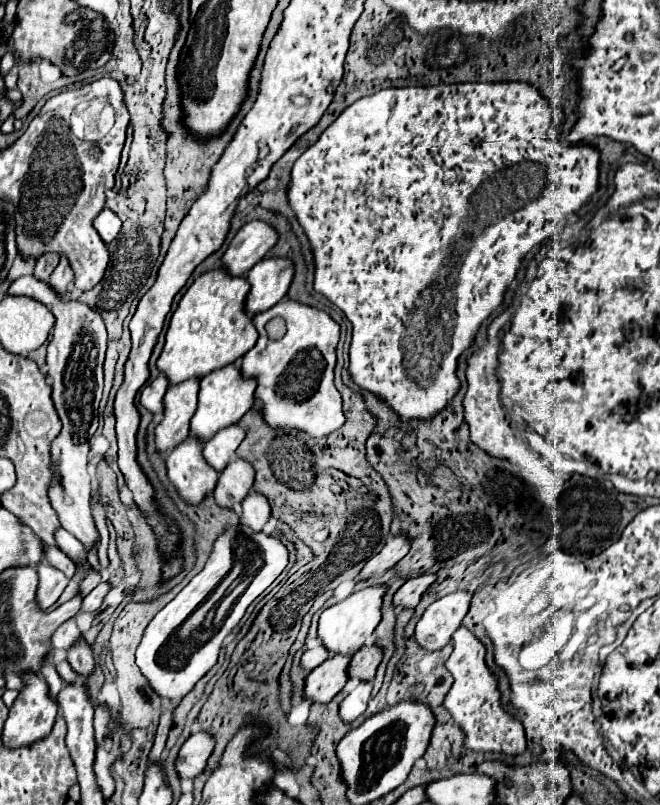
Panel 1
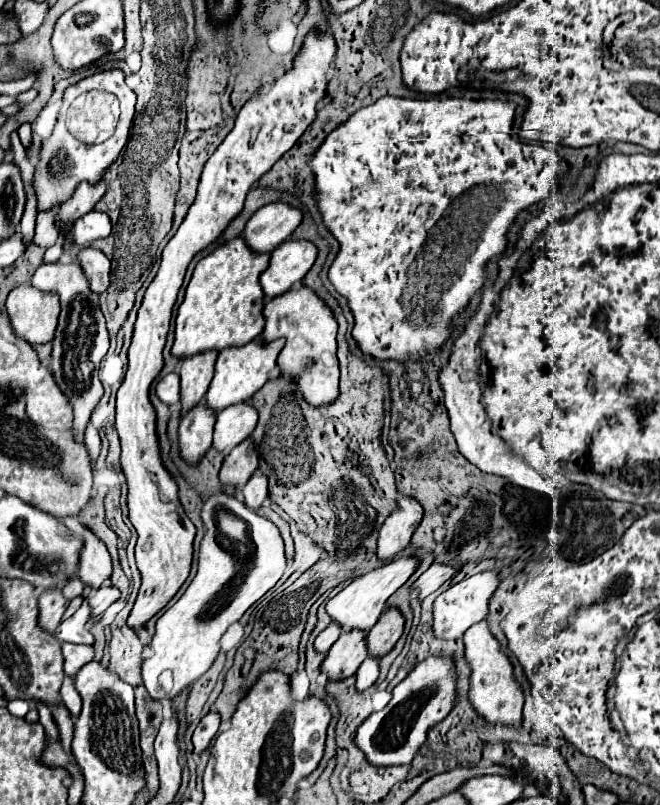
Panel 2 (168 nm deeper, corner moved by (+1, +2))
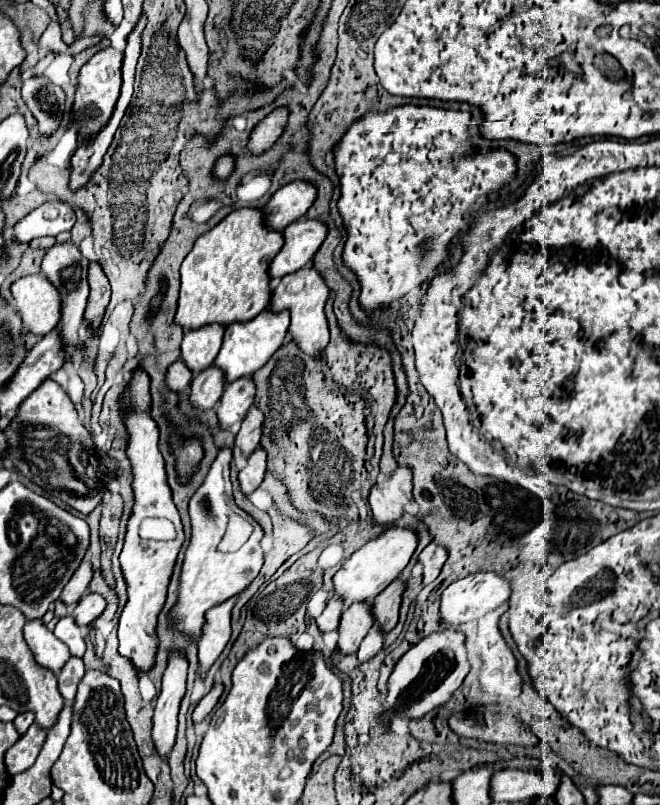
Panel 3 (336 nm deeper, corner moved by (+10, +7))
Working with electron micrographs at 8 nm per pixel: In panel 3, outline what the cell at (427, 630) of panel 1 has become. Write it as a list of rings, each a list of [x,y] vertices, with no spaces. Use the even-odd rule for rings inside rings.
[[[474,572],[474,574],[468,574],[468,576],[452,582],[450,586],[446,586],[442,590],[440,622],[446,624],[446,626],[458,626],[458,624],[464,624],[464,622],[472,622],[472,620],[480,618],[482,614],[492,612],[494,608],[502,608],[502,606],[504,606],[503,614],[508,609],[508,603],[506,602],[508,596],[510,596],[510,586],[496,572]]]

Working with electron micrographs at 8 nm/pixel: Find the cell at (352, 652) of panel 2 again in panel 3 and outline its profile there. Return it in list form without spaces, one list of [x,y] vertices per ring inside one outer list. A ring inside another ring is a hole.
[[[354,602],[340,620],[338,628],[338,652],[340,654],[354,654],[362,642],[362,638],[368,634],[370,626],[374,624],[372,612],[368,610],[368,602]]]

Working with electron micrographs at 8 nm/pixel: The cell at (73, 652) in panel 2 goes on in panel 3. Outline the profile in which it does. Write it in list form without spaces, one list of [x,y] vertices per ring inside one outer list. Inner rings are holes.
[[[70,656],[70,660],[62,666],[62,670],[60,670],[60,674],[58,674],[58,688],[60,688],[60,694],[62,694],[68,702],[74,700],[76,686],[78,686],[78,682],[80,682],[80,678],[82,678],[84,672],[86,672],[84,662],[82,662],[82,658],[78,658],[78,656]]]

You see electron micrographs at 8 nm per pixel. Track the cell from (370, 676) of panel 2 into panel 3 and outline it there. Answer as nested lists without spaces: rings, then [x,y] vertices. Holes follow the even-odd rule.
[[[374,624],[370,628],[370,632],[366,634],[366,638],[362,640],[356,656],[358,656],[358,662],[368,662],[370,658],[374,658],[382,648],[382,632],[378,630],[378,626]]]

